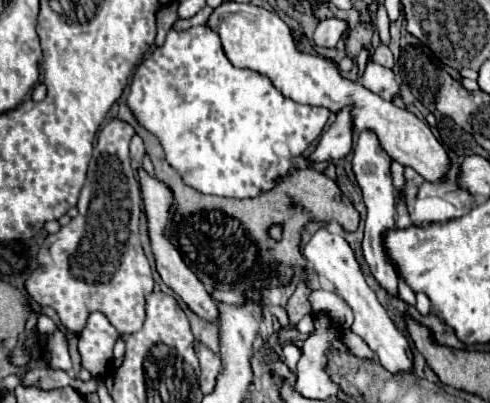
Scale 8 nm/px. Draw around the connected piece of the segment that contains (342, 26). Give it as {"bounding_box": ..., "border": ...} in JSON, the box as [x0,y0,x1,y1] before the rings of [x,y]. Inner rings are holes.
{"bounding_box":[313,18,349,48],"border":[[[325,18],[325,20],[321,20],[319,24],[317,24],[317,28],[315,28],[315,34],[313,34],[313,38],[315,38],[315,44],[319,44],[319,46],[325,46],[325,48],[333,48],[339,40],[341,40],[341,36],[345,34],[345,30],[347,30],[349,26],[347,26],[347,22],[345,20],[339,20],[339,18]]]}

